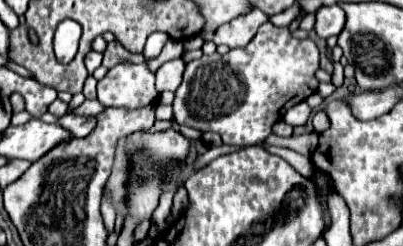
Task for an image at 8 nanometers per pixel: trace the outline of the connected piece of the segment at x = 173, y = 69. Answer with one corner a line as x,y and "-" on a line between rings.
184,57
166,61
158,71
156,71
156,89
159,92
168,91
170,87
178,87
182,81
182,71
184,71

